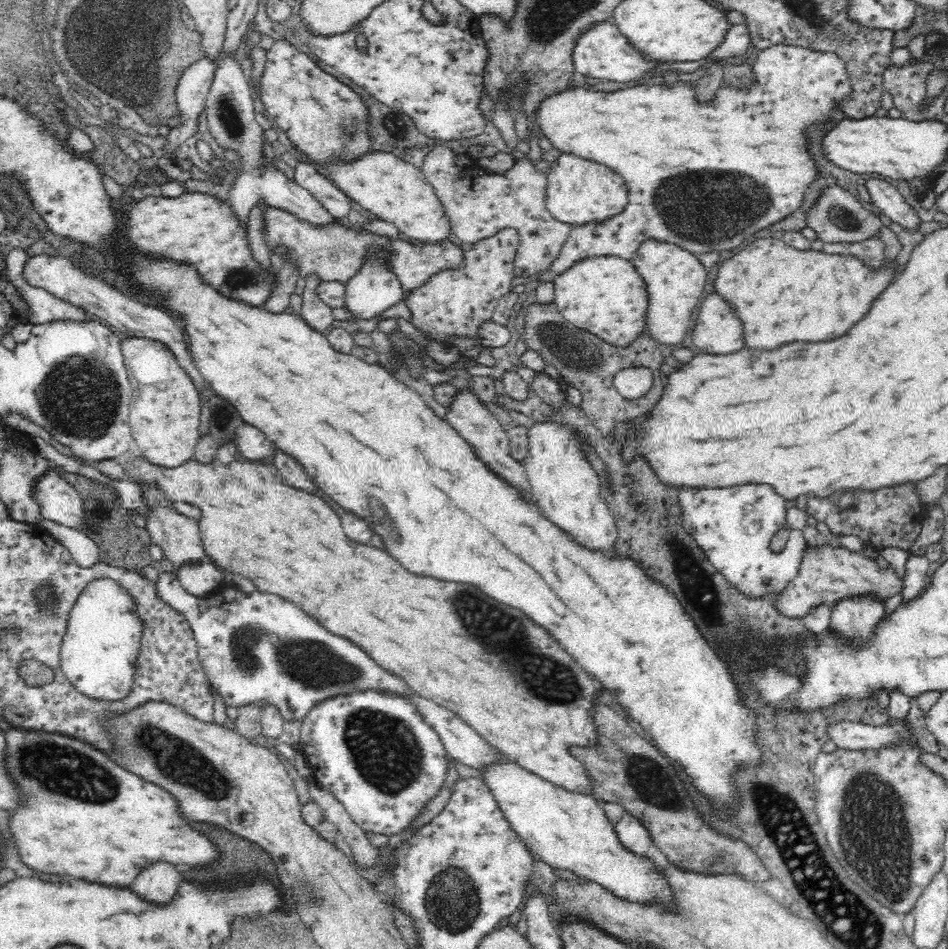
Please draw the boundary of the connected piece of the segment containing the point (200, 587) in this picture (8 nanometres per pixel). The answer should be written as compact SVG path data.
M207 559L202 562L182 564L177 578L190 594L204 595L214 590L218 584L226 583L222 573Z

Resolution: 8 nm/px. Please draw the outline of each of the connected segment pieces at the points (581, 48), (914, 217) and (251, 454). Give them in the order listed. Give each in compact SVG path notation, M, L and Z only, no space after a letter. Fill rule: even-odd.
M608 20L594 22L588 30L578 34L572 48L572 62L574 70L585 77L590 77L592 80L604 78L612 82L630 82L636 78L640 80L642 76L648 75L653 67L660 65L652 61L644 61L644 57L640 57L640 53L632 49L632 45L628 45L628 39L620 33L614 22Z
M870 178L866 179L865 186L873 204L897 225L900 224L902 230L906 228L910 232L920 232L920 216L895 187L882 179Z
M242 422L242 426L236 430L236 435L237 439L234 442L239 455L244 456L244 459L260 460L275 454L276 446L266 434L246 422Z

